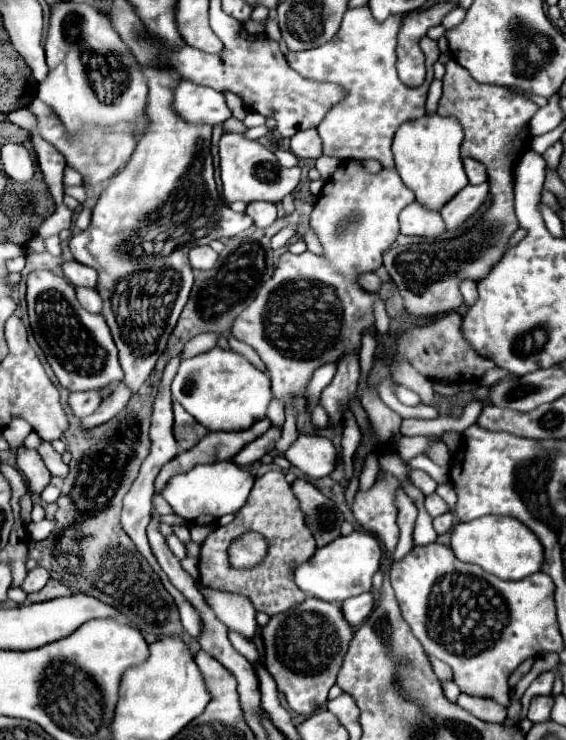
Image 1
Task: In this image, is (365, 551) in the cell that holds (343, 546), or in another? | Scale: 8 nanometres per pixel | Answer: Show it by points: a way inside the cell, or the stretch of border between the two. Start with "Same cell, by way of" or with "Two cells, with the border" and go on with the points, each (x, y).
Same cell, by way of (354, 550)

